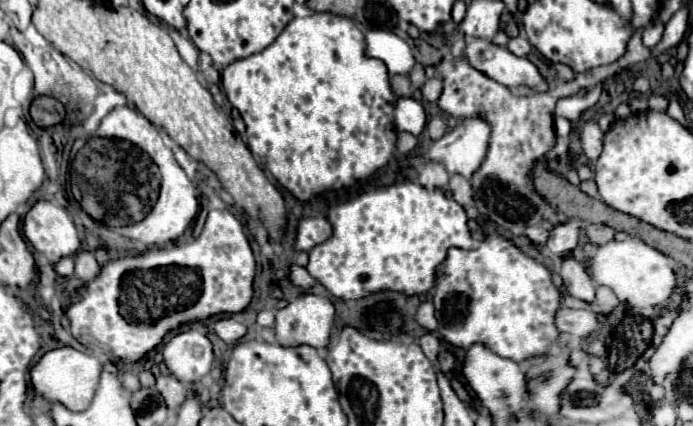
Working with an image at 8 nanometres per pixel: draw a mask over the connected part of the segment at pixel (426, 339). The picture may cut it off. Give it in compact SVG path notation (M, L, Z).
M425 333L425 335L419 339L419 345L421 345L423 353L427 355L427 359L437 365L437 357L439 357L439 339L437 339L433 333Z

